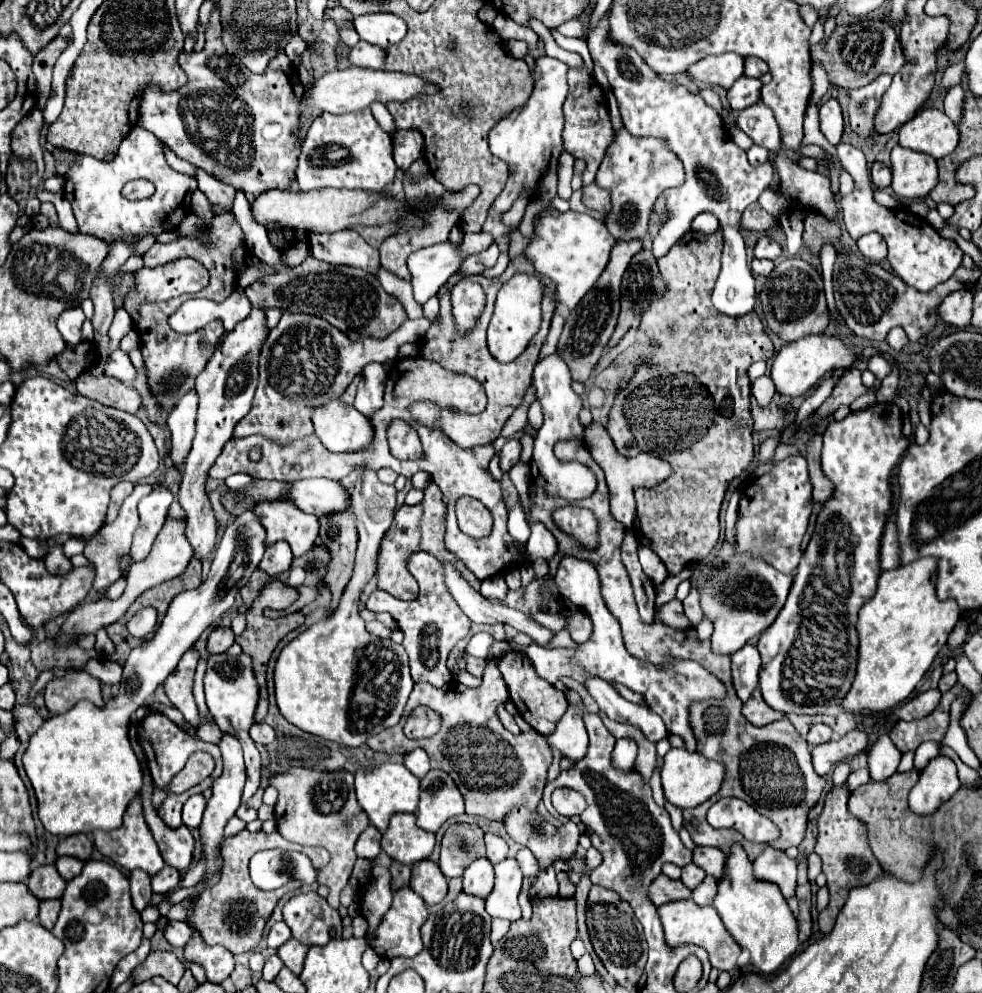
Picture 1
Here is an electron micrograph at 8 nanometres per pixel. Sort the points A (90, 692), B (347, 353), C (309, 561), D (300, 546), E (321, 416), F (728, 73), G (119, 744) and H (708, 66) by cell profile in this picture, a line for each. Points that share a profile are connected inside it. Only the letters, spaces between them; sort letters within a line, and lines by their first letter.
A
B
C
D
E
F H
G

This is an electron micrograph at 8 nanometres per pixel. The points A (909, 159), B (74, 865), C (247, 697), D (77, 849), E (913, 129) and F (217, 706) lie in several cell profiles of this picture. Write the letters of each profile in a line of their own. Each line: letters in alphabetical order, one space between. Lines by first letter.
A
B
C F
D
E

